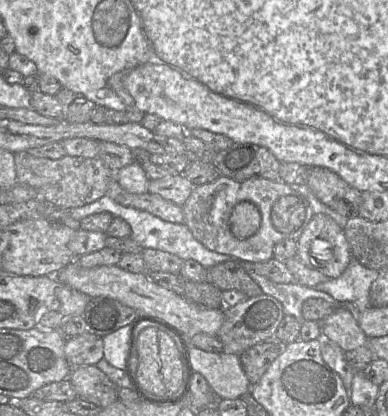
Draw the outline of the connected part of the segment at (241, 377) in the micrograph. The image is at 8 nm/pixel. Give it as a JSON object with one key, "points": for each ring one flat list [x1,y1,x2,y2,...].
{"points":[[190,345,187,362,190,377,194,372,200,373,219,399,238,399,250,391,238,355,207,352]]}

